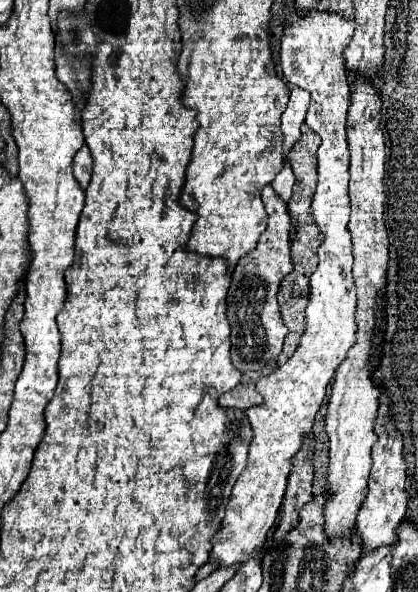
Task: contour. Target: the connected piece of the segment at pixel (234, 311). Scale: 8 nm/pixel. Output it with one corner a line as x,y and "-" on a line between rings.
269,184
261,192
265,210
269,214
267,230
261,234
259,244
253,252
245,254
231,274
231,286
227,294
227,320
231,324
231,360
233,366
243,374
241,382
225,392
219,398
223,408
239,408
247,410
255,404
261,404
261,396
255,390
255,382
261,374
275,370
275,356
279,356
283,338
287,328
281,322
279,306
277,306
277,290
283,280
293,268
291,254
289,254
289,232
291,232
291,218
287,212
285,202
279,194
269,188

